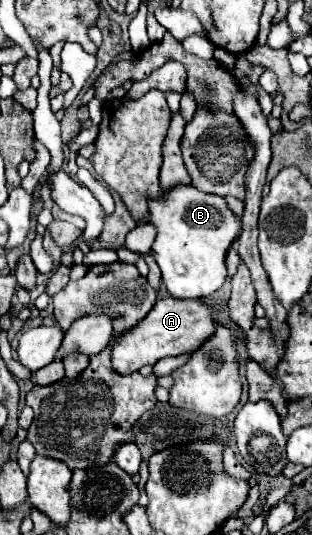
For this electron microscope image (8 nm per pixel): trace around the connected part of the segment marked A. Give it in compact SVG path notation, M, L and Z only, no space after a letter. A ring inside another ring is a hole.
M162 298L154 304L150 314L138 324L138 328L132 328L130 332L124 332L122 338L112 348L112 364L116 372L130 374L140 370L144 364L154 364L160 358L166 356L178 356L184 352L194 352L200 348L210 336L216 332L216 314L214 308L206 300L174 300L174 298Z

